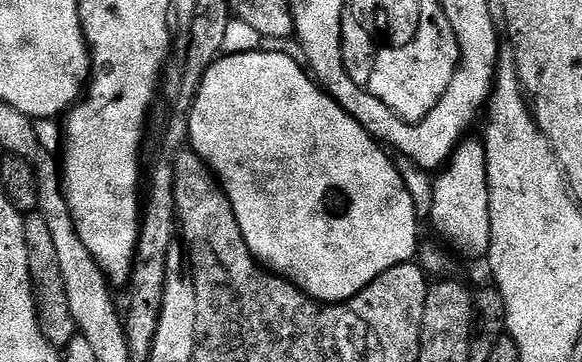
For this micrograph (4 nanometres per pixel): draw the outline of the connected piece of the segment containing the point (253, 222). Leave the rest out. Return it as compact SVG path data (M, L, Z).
M265 52L222 55L206 71L189 112L189 145L194 153L202 157L213 172L213 176L220 181L235 211L235 219L239 219L239 231L243 231L243 239L258 263L284 277L285 280L293 282L301 292L306 293L314 301L322 303L350 301L355 294L366 289L372 281L379 279L383 271L396 265L412 262L418 256L417 224L419 224L419 218L415 211L415 203L411 199L411 191L407 191L407 183L403 183L401 172L397 169L397 161L388 157L390 154L383 148L382 142L372 137L335 98L329 96L306 72L300 60L297 62L295 58L288 57L285 53Z

